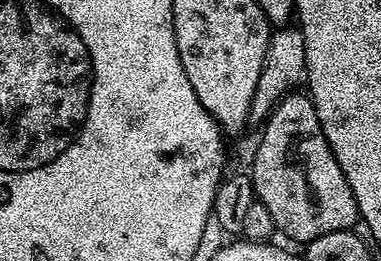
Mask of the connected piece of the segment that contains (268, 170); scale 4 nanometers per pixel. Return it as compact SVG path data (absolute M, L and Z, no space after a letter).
M290 93L278 101L277 107L265 119L261 128L261 140L257 143L257 152L253 155L253 194L256 202L267 205L271 212L271 221L275 221L277 231L287 238L294 239L298 245L310 243L315 237L323 237L323 233L348 231L359 223L359 212L355 193L351 193L351 185L347 185L347 177L343 177L343 169L339 169L339 161L335 161L335 153L331 153L331 145L327 145L327 137L323 137L323 129L319 125L319 117L315 113L315 105L308 94Z

